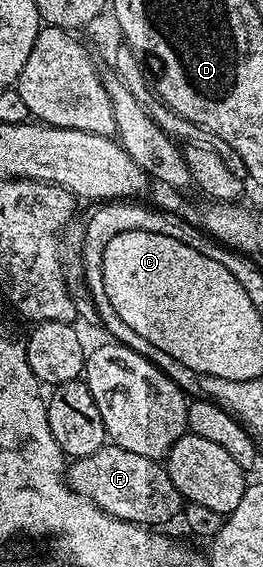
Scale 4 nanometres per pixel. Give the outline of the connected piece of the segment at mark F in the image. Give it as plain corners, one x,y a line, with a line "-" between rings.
104,445
97,453
89,453
89,457
74,460
66,468
65,478
81,497
109,513
113,519
123,519
126,523
159,529
170,519
178,520
185,506
183,494
175,488
160,460
141,457
141,453
129,453
129,449
114,445

